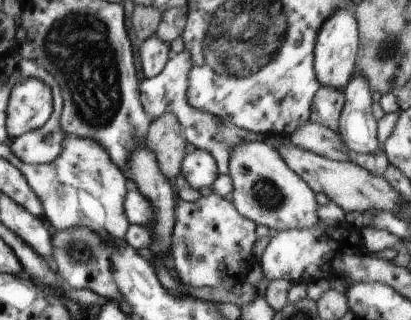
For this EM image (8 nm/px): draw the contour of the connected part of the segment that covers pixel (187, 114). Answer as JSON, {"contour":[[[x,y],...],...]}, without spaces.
{"contour":[[[181,52],[175,58],[169,58],[165,68],[155,78],[147,78],[147,80],[139,82],[141,106],[151,120],[159,118],[163,112],[177,116],[177,122],[183,128],[185,142],[191,142],[195,146],[195,150],[209,152],[213,156],[213,160],[217,162],[217,172],[229,174],[229,152],[231,152],[231,148],[237,142],[261,142],[261,140],[265,140],[265,136],[257,136],[257,134],[241,130],[233,124],[225,124],[217,116],[213,116],[209,112],[195,110],[191,104],[187,104],[187,74],[189,74],[189,52]]]}

